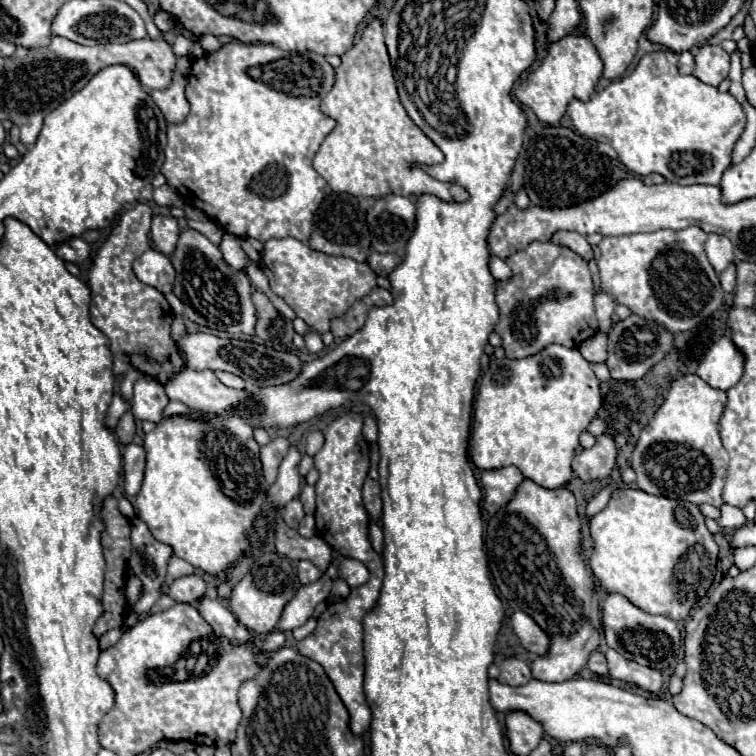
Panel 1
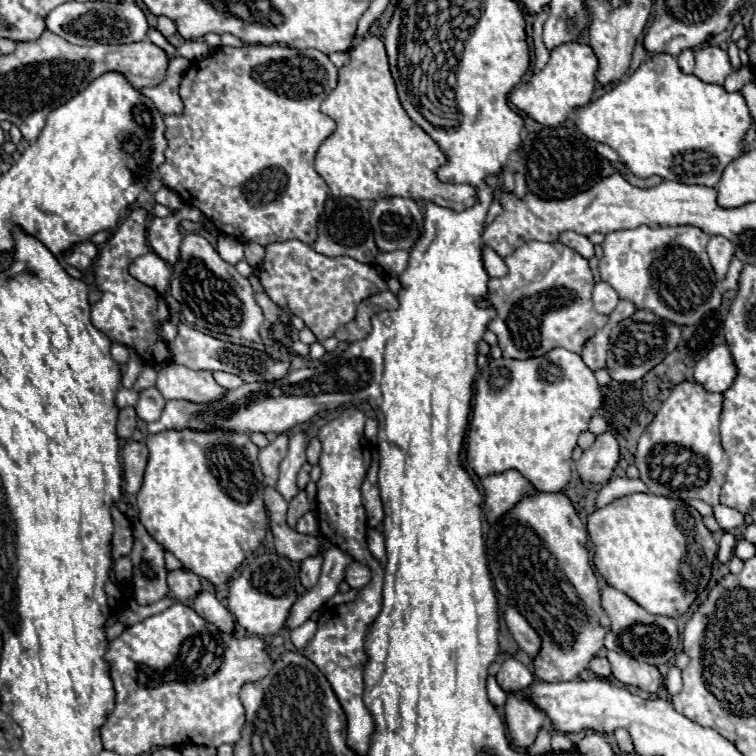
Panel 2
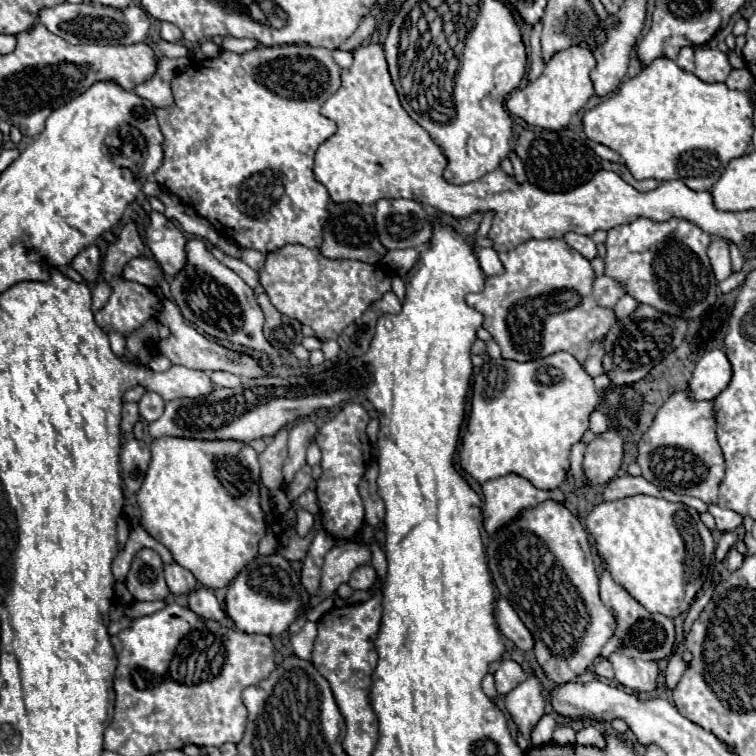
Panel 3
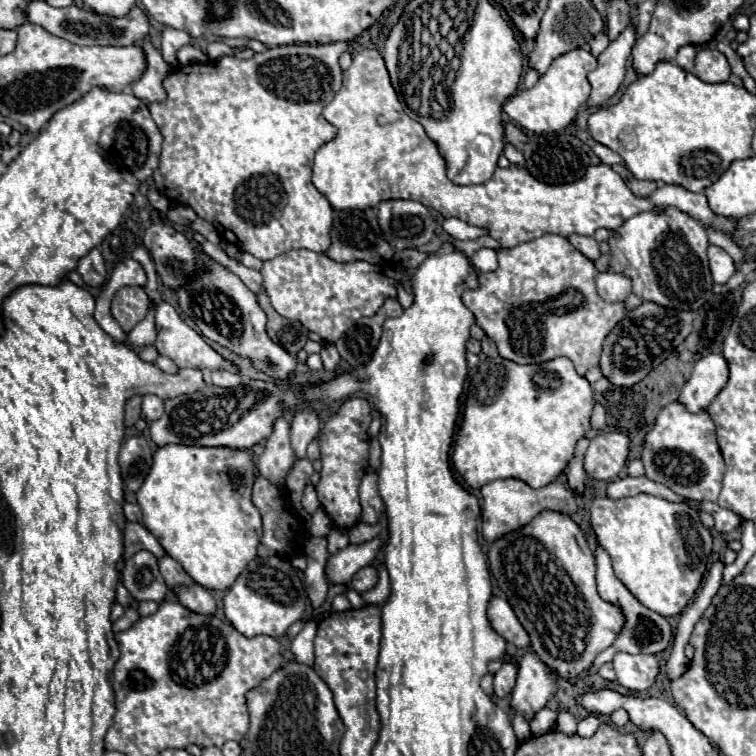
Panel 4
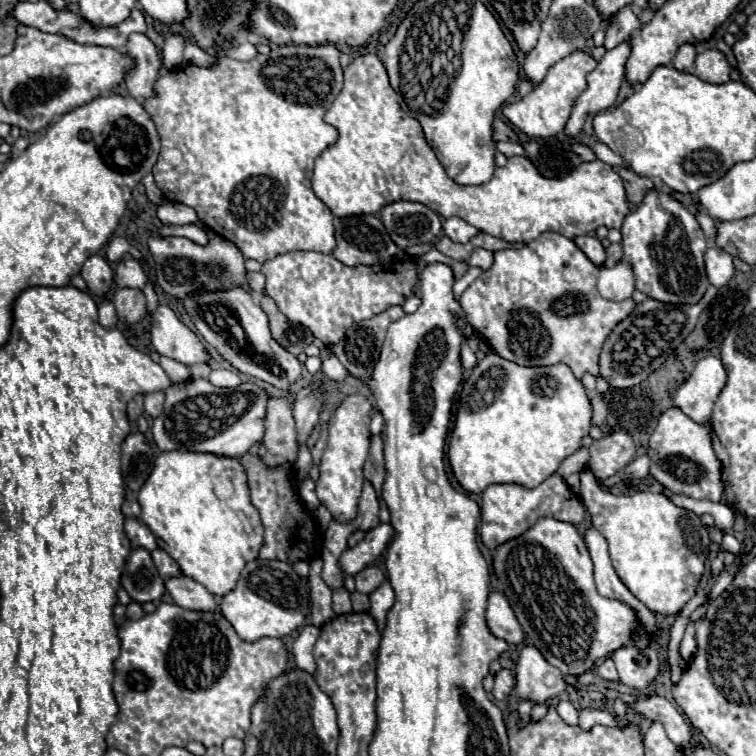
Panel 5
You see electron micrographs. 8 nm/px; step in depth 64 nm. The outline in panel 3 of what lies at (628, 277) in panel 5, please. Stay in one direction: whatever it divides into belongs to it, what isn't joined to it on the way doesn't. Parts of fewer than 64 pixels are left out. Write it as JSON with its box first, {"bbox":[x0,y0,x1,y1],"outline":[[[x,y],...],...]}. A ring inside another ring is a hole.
{"bbox":[594,276,626,308],"outline":[[[598,276],[594,282],[594,296],[600,306],[612,308],[624,294],[626,294],[624,284],[620,284],[610,276]]]}

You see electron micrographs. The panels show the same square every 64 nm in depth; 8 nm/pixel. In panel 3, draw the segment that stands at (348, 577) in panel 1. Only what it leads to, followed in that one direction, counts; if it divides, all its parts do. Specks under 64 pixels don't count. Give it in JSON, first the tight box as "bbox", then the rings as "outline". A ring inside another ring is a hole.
{"bbox":[350,564,376,590],"outline":[[[370,564],[356,568],[350,576],[350,586],[354,590],[370,590],[374,582],[376,582],[376,570]]]}

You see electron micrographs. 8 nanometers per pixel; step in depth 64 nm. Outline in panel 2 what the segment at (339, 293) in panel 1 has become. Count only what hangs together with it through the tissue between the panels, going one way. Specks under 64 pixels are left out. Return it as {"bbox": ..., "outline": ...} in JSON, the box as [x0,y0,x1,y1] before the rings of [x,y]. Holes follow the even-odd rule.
{"bbox":[258,240,388,342],"outline":[[[300,240],[276,242],[266,248],[264,262],[258,272],[260,284],[278,308],[288,308],[290,314],[304,320],[320,342],[334,336],[354,316],[362,300],[388,290],[386,278],[372,264],[356,262],[348,256],[328,258]]]}

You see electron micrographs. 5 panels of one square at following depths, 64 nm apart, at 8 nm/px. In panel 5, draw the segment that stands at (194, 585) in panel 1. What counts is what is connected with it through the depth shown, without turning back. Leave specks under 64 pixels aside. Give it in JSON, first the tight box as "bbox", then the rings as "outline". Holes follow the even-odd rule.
{"bbox":[150,548,180,580],"outline":[[[162,548],[152,550],[150,556],[152,556],[152,560],[154,560],[154,564],[156,564],[156,568],[158,568],[158,572],[160,572],[160,576],[164,580],[170,578],[170,576],[178,576],[180,574],[180,566]]]}

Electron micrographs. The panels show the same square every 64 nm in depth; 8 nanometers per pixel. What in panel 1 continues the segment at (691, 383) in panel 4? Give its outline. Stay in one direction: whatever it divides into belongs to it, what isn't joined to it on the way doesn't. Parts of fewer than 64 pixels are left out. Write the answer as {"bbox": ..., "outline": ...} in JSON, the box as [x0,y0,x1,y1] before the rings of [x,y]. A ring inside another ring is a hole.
{"bbox":[696,336,744,390],"outline":[[[726,336],[706,349],[696,370],[696,374],[706,384],[720,390],[728,390],[734,384],[738,384],[742,372],[744,372],[744,358],[740,356],[740,352],[736,352],[736,346]]]}

